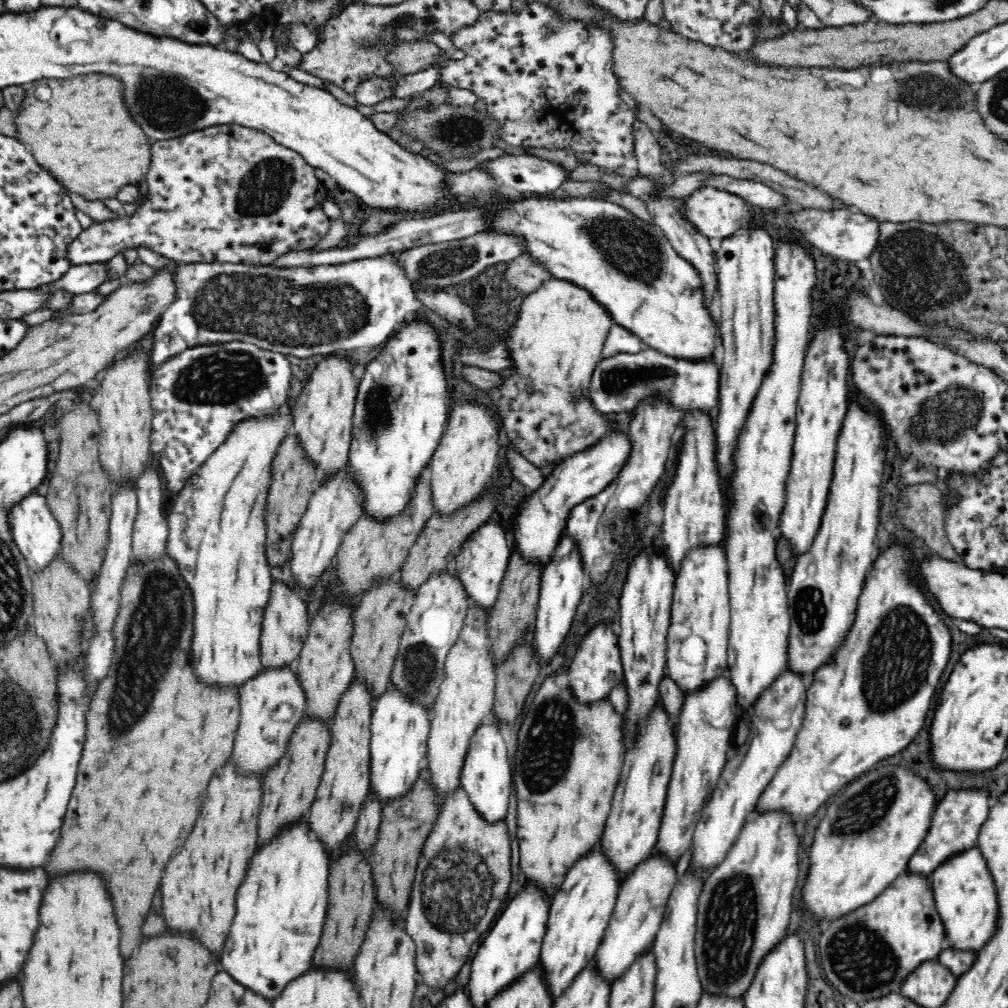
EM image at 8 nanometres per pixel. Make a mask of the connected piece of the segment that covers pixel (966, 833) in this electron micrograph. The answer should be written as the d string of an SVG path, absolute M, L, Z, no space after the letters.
M984 787L978 790L955 789L954 792L948 792L946 798L940 800L926 840L918 848L918 854L914 854L914 858L910 860L907 871L930 876L942 862L946 862L946 858L976 846L981 826L988 819L991 805L990 791Z

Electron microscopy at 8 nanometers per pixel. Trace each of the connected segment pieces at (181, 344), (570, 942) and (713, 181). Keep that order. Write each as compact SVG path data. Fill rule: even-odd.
M405 250L401 252L388 252L388 254L384 253L382 256L374 256L374 258L360 258L360 260L352 260L350 262L340 262L340 264L316 264L316 266L296 266L296 268L282 268L281 266L272 265L254 265L248 266L242 263L238 263L237 265L232 264L222 264L222 263L190 263L190 264L180 264L175 268L175 283L177 284L177 292L178 298L175 299L174 304L170 304L166 310L164 310L164 314L159 318L158 325L156 326L156 330L154 330L154 342L153 348L149 352L150 356L150 372L151 374L156 371L156 368L163 364L167 359L173 358L175 354L180 354L182 350L186 350L186 348L190 348L192 346L202 346L206 344L218 344L222 342L232 342L232 341L242 341L247 342L253 345L256 345L264 350L271 350L283 355L291 354L294 357L298 357L300 359L309 358L314 356L315 354L321 355L330 355L334 353L336 350L352 350L354 348L364 348L364 346L379 346L384 341L388 340L388 338L394 334L394 330L398 328L398 326L402 326L406 319L411 317L412 314L416 314L417 310L421 308L422 305L418 299L416 299L414 288L410 286L408 275L406 274L405 268L399 262L399 258L401 254Z
M599 843L591 851L582 854L582 856L570 866L570 870L566 872L562 886L552 893L552 897L549 900L550 912L547 931L541 944L539 961L543 964L546 977L545 982L549 984L549 989L554 1000L562 994L562 990L564 990L566 986L570 986L570 982L576 978L578 972L594 960L598 947L602 942L602 937L614 913L619 886L621 885L623 877L607 857L605 850L602 850L602 845Z
M726 174L710 176L704 180L704 187L714 187L734 194L751 205L762 208L787 208L789 204L784 195L772 190L772 188L752 180L732 178Z

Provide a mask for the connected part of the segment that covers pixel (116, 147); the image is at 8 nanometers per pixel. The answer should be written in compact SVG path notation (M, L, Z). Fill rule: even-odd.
M98 73L81 75L78 77L70 77L68 80L46 80L46 82L40 83L46 84L48 88L50 88L50 100L38 100L35 96L35 89L37 84L33 84L28 88L26 86L26 91L24 94L24 99L22 100L22 104L18 106L18 110L12 111L15 125L15 136L12 136L15 141L18 141L21 145L26 147L30 146L30 153L32 153L32 157L34 157L34 161L38 163L43 169L46 169L48 173L50 173L53 178L60 182L68 192L72 192L74 194L78 194L82 196L82 198L86 200L101 200L104 201L109 198L114 198L118 194L118 190L120 190L123 186L128 184L136 184L138 185L141 180L144 179L146 172L148 172L148 168L150 168L150 140L148 137L142 133L142 129L134 123L134 119L130 118L130 113L126 110L126 106L124 106L124 96L122 96L122 81L118 81L118 79L114 77L110 77L108 75L102 75Z

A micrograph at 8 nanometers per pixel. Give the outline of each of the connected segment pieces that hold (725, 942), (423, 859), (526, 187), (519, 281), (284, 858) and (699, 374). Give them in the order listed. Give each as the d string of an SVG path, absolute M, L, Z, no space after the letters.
M757 808L756 811L748 816L746 823L742 824L740 834L730 848L730 851L726 854L726 858L708 873L699 896L697 931L695 934L695 958L697 959L701 985L706 992L719 992L719 994L742 997L746 990L748 990L748 986L752 984L752 978L754 978L754 974L756 974L758 964L760 964L762 958L784 938L784 934L786 934L786 930L788 930L788 925L790 923L790 914L792 914L792 902L794 902L792 896L794 896L794 890L796 890L798 864L800 864L800 860L798 860L798 851L801 840L800 837L796 835L794 825L794 819L790 817L790 814L784 813L782 810L758 811Z
M462 786L445 798L418 856L409 906L402 922L415 942L415 963L423 984L444 988L470 954L482 946L482 938L490 934L510 888L510 849L504 818L494 822L486 820L476 811Z
M532 154L522 155L505 155L495 160L489 160L487 162L487 170L491 172L492 176L495 176L498 180L501 180L503 184L508 184L512 188L522 192L536 192L538 194L544 194L544 192L552 192L557 190L570 179L570 173L573 170L568 170L561 164L537 157Z
M527 252L521 254L518 258L513 258L508 265L509 267L505 272L506 280L514 288L522 290L525 295L531 294L537 288L540 288L544 281L553 277L547 266L537 262Z
M296 820L296 822L286 824L286 826L280 830L280 834L275 834L275 838L272 838L268 843L263 843L262 847L259 845L257 850L254 851L254 854L252 854L248 862L246 874L244 874L244 878L242 878L242 884L240 884L238 890L236 890L236 915L234 916L234 920L232 920L232 928L230 928L230 934L228 934L228 938L226 938L224 952L222 952L222 958L220 958L224 970L226 970L234 980L240 982L242 986L246 986L246 988L254 990L256 994L261 994L264 998L272 1001L280 994L280 990L286 986L286 982L294 980L298 974L302 974L312 968L314 950L317 949L318 942L320 942L320 936L329 906L328 883L330 860L331 855L326 851L326 845L320 842L318 837L309 830L309 823L306 820Z
M644 347L638 354L618 354L602 360L590 376L586 399L598 412L619 417L630 415L634 406L650 394L663 394L681 411L688 408L715 410L719 404L719 376L714 354L710 359L688 361Z

